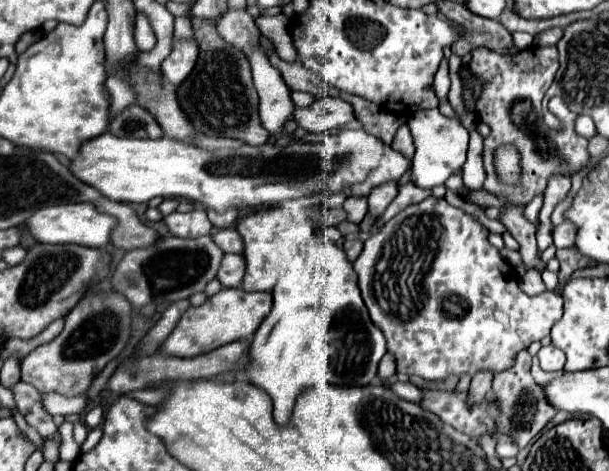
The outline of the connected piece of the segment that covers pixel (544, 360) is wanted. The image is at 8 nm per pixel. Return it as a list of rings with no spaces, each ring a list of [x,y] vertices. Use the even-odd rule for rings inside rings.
[[[555,345],[549,347],[541,347],[537,353],[539,365],[543,371],[561,371],[565,365],[565,353],[561,349],[557,349]]]

